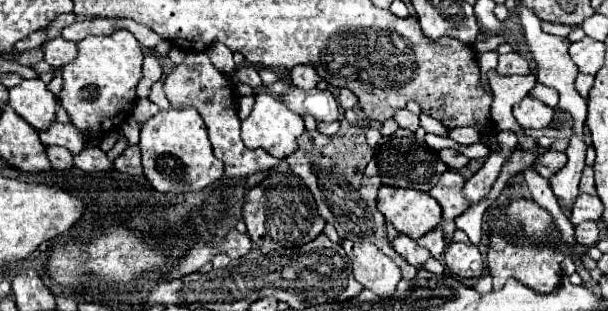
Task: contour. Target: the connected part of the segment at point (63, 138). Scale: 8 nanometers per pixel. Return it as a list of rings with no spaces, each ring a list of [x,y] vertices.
[[[54,122],[54,126],[50,126],[48,130],[42,130],[40,132],[40,140],[42,140],[44,146],[48,146],[48,144],[64,146],[72,154],[80,152],[84,148],[84,144],[86,144],[82,134],[78,134],[78,130],[74,130],[74,126],[60,124],[60,122]]]

